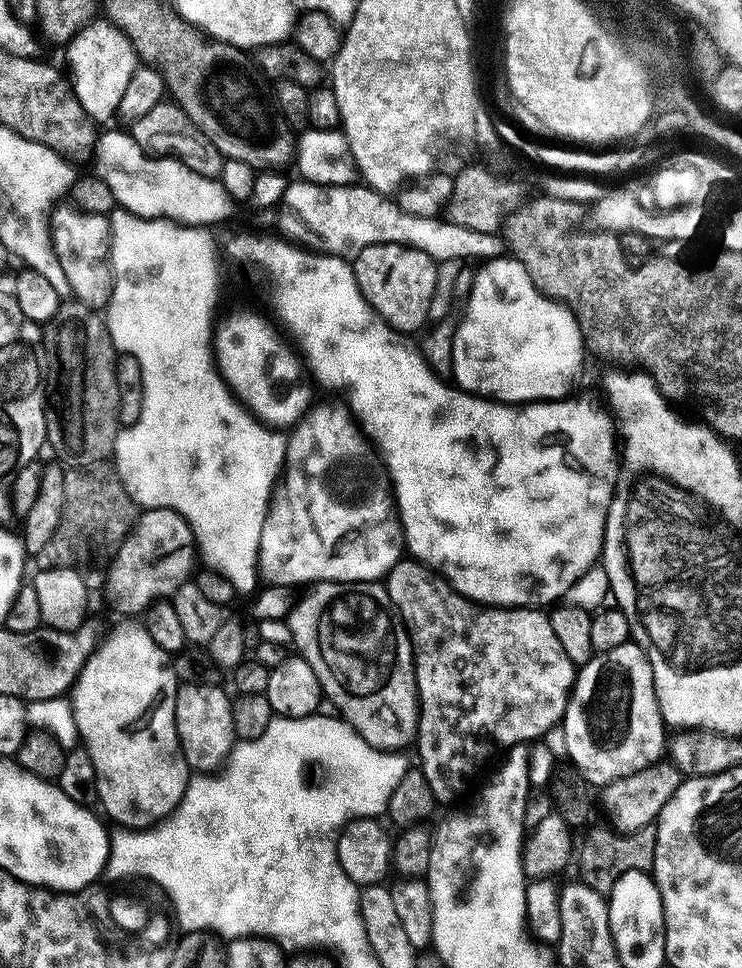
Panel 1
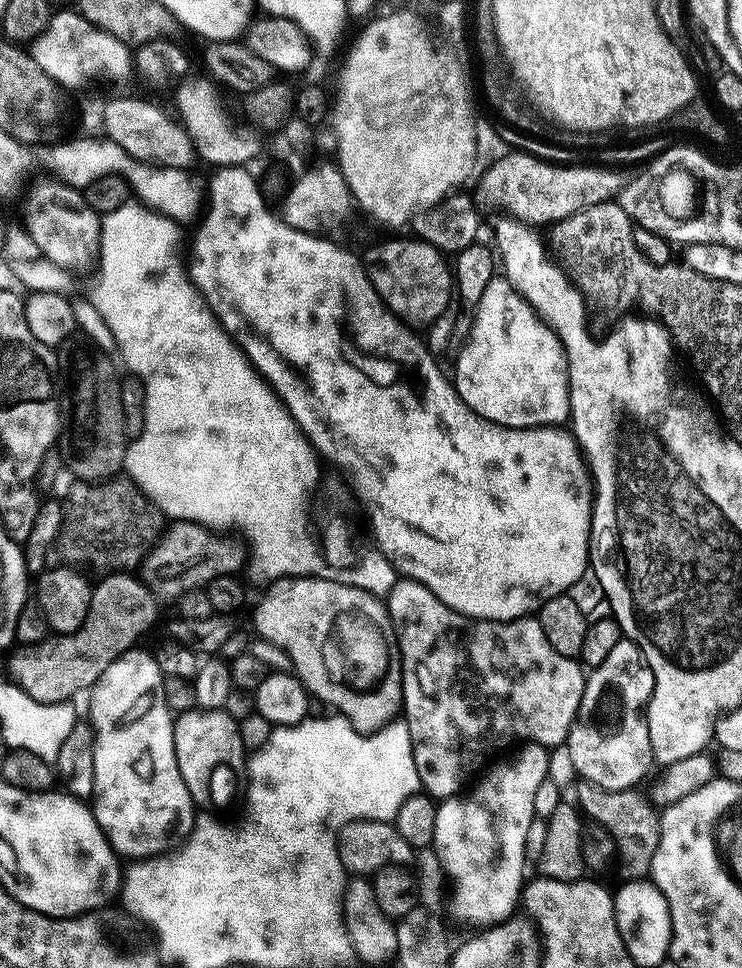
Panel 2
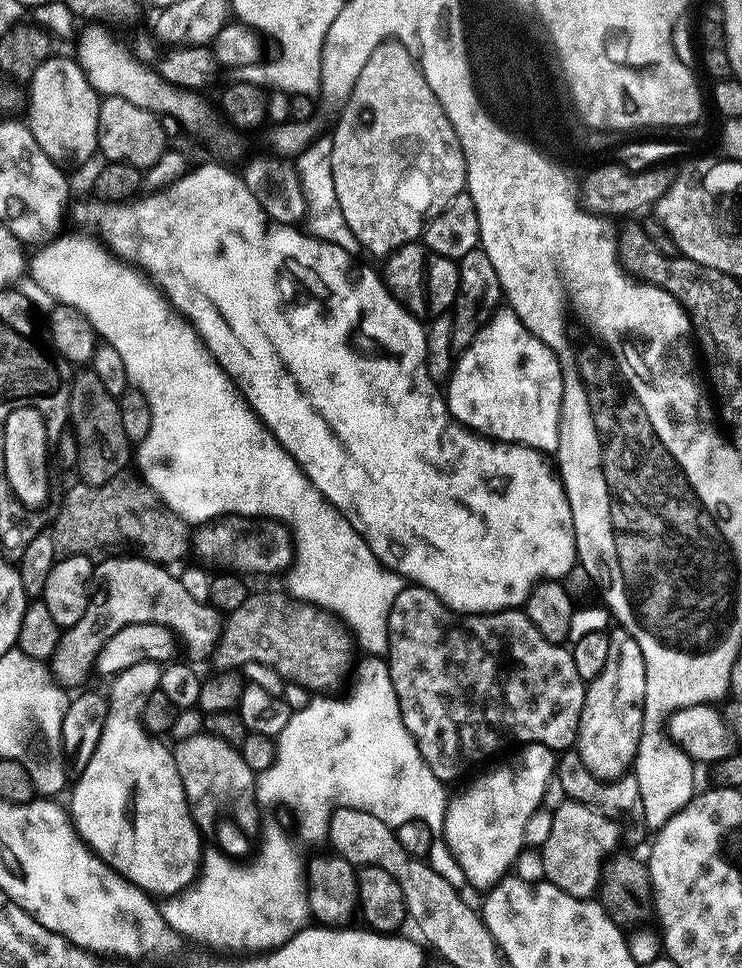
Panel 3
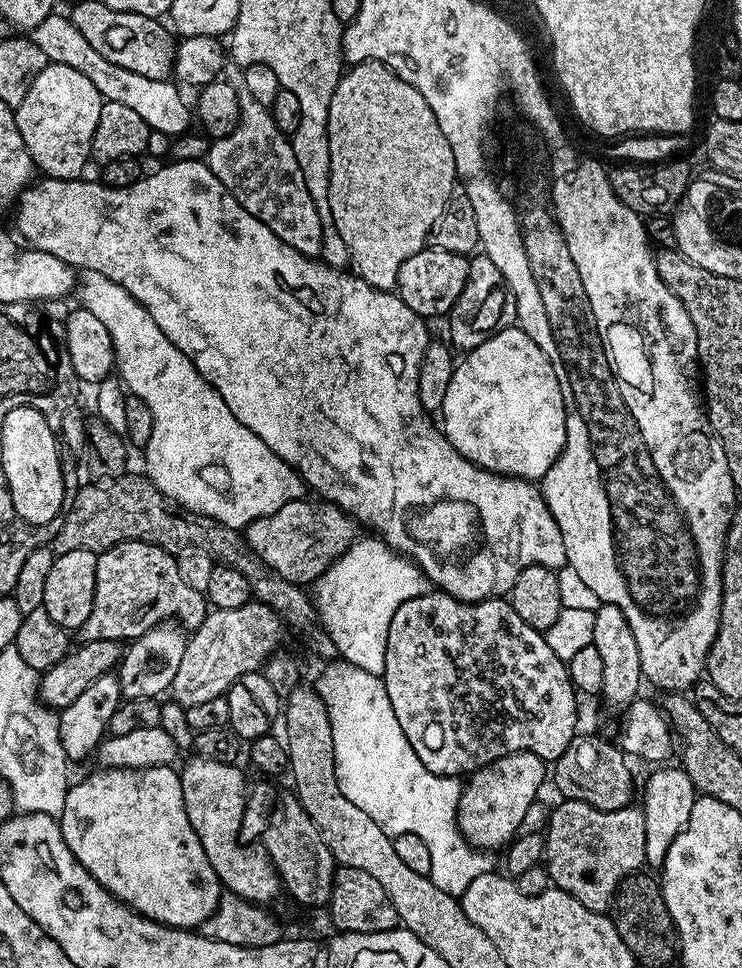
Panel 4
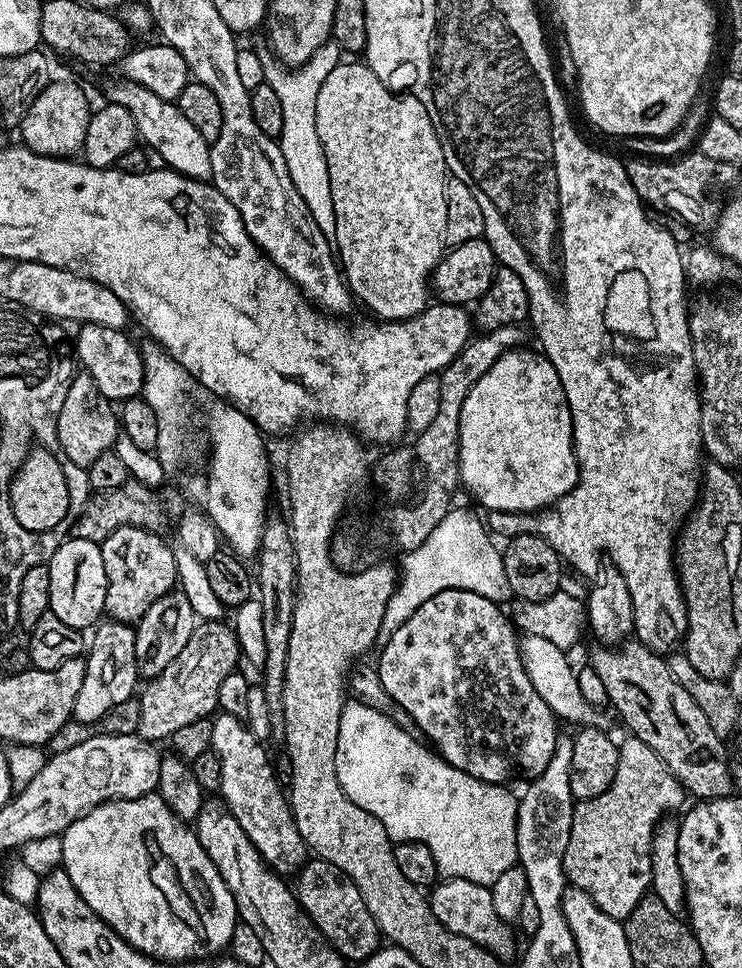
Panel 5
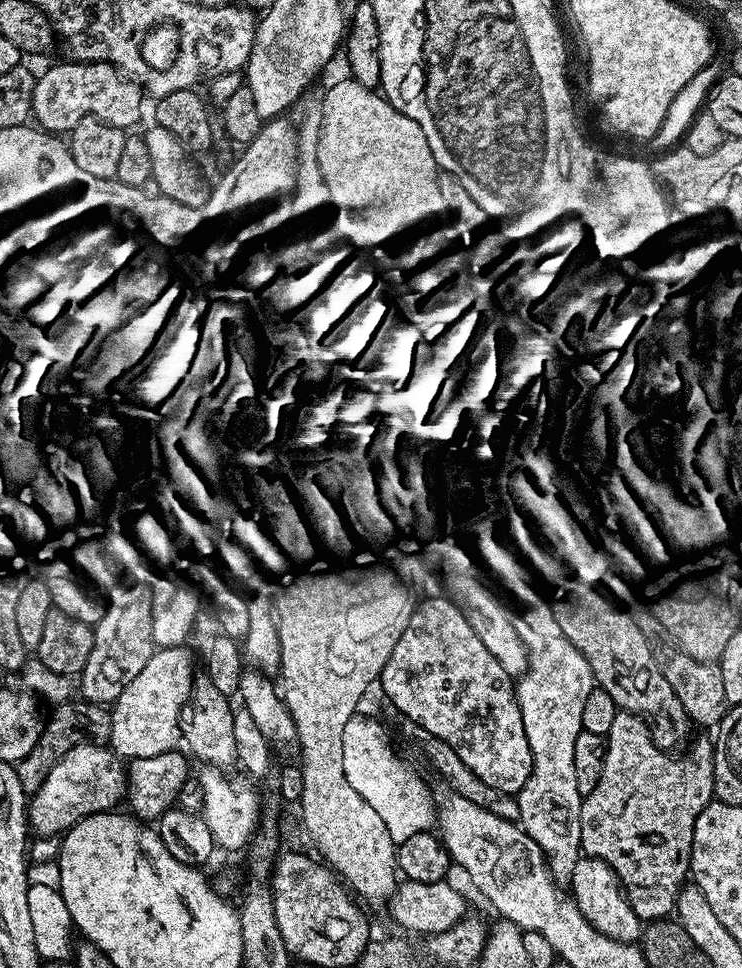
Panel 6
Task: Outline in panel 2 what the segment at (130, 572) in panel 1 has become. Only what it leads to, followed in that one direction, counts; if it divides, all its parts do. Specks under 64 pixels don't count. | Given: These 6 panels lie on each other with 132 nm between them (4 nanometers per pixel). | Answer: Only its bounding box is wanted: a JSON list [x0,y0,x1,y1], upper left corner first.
[138,520,242,602]

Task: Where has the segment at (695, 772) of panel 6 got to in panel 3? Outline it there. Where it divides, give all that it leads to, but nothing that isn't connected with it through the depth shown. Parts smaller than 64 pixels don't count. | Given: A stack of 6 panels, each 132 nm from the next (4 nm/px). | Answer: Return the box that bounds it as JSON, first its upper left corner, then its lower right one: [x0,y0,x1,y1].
[540,799,621,897]

